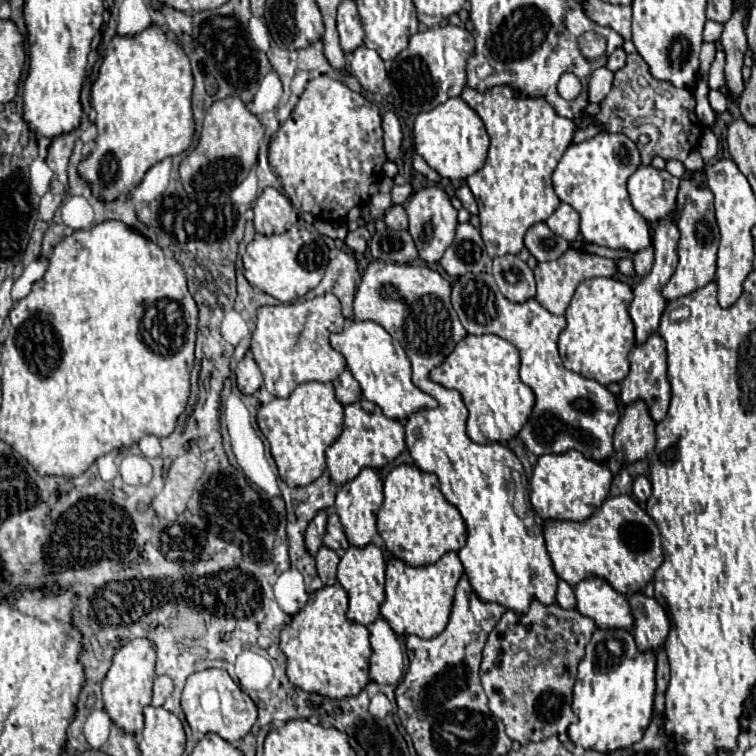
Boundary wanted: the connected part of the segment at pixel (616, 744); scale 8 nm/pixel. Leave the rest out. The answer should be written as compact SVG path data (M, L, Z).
M596 629L592 641L586 647L586 655L578 663L578 675L574 683L574 699L572 711L578 717L576 723L568 727L568 737L576 747L594 749L600 753L610 753L618 749L626 749L642 739L646 727L652 719L654 705L654 667L656 659L652 653L640 653L636 649L634 637L622 629Z

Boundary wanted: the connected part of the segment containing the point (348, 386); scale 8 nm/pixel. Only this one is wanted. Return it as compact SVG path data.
M348 369L334 381L334 389L336 389L336 399L338 399L342 405L356 403L356 401L362 397L360 385L358 385L358 381L352 377L352 373L350 373Z

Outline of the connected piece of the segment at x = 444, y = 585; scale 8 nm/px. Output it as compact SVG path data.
M446 553L438 563L426 567L408 567L402 561L392 559L386 567L386 593L380 613L400 637L418 635L422 639L432 639L446 629L450 619L450 599L454 599L454 587L462 575L464 567L456 553Z

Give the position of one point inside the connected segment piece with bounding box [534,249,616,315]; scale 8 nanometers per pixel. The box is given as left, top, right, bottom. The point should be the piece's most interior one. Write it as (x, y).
(557, 280)

